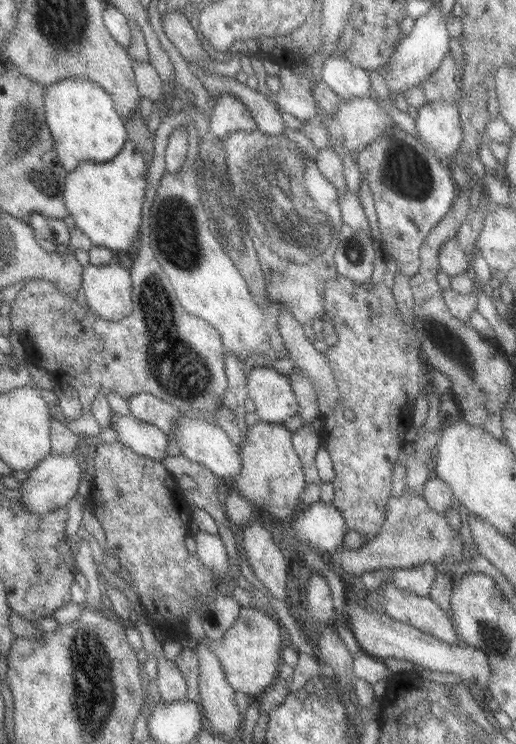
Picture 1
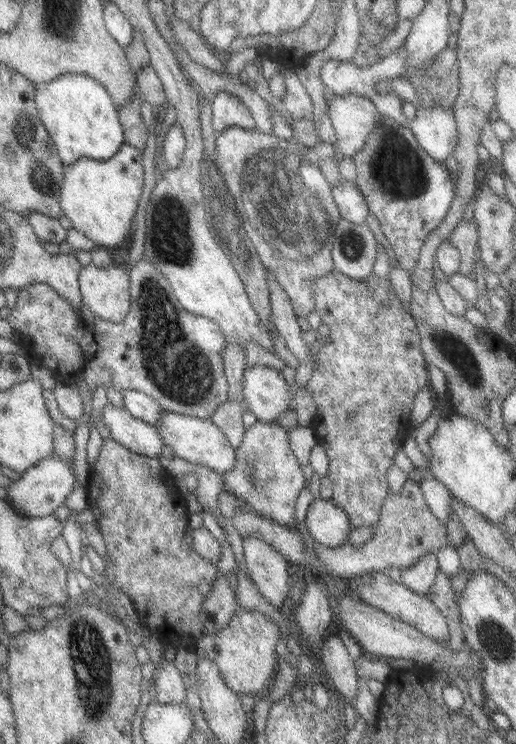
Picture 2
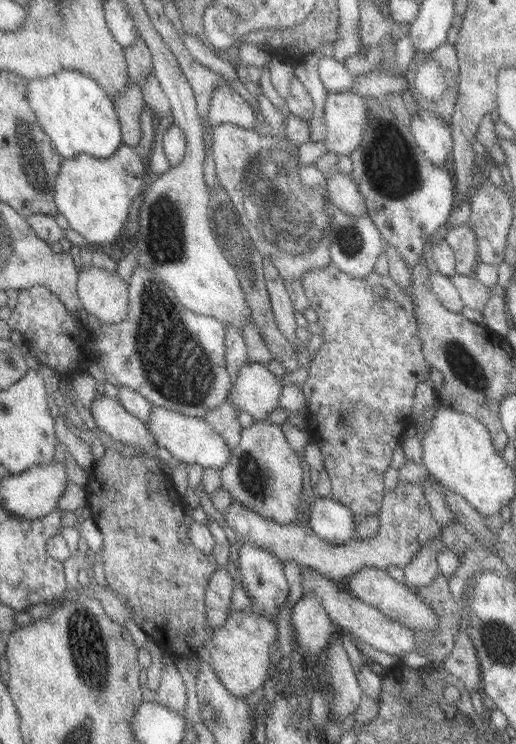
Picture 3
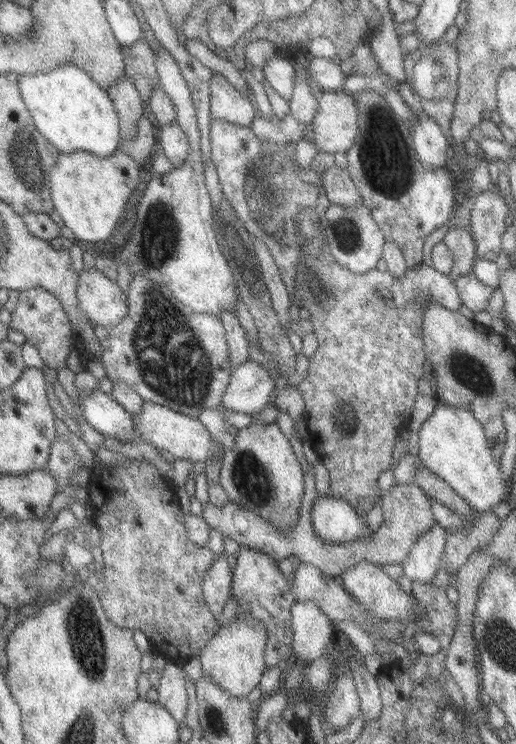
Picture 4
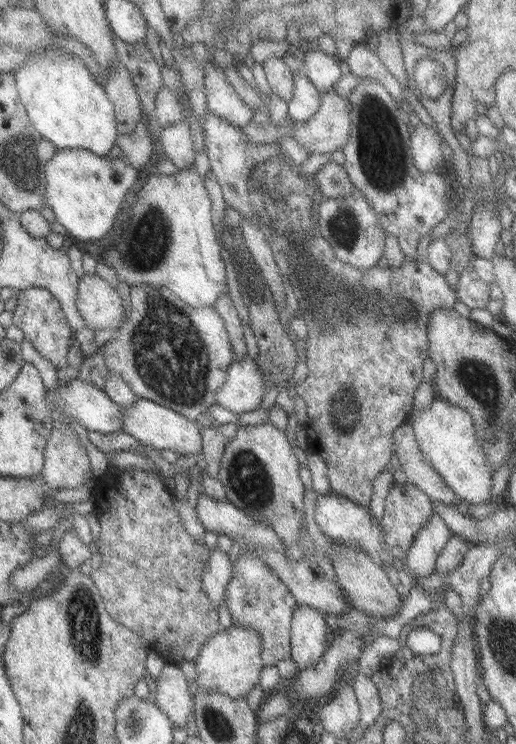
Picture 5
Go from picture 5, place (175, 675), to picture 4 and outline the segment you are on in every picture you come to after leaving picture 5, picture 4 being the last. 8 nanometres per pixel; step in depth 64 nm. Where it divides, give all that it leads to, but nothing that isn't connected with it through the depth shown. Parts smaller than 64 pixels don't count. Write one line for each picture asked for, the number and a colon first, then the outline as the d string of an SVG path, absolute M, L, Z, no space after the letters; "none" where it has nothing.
4: M167 662L167 666L159 670L159 686L155 692L155 704L165 708L179 724L183 724L187 712L187 676L181 666Z

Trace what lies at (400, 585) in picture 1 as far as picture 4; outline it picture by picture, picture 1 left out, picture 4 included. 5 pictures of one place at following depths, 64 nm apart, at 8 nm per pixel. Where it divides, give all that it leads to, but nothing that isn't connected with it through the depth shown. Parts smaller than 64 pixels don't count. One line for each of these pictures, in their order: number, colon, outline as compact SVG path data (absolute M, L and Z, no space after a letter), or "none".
2: M427 554L421 560L417 560L413 566L401 570L399 584L407 586L411 592L415 592L419 596L425 596L429 592L429 588L433 586L437 572L439 572L439 568L435 562L435 554Z
3: M441 538L427 542L415 554L415 558L411 558L411 562L403 568L403 584L411 588L427 588L439 574L435 562L439 550L441 550Z
4: M435 524L417 540L417 544L411 548L405 562L401 564L405 580L429 586L429 582L439 572L441 554L445 548L445 534L447 532L439 524Z

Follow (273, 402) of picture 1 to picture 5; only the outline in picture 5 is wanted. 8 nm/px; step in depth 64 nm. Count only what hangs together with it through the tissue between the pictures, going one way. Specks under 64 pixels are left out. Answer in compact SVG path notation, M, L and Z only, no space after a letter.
M245 356L241 362L231 364L225 372L225 382L219 392L215 392L215 404L239 416L259 410L265 394L261 370L249 356Z

